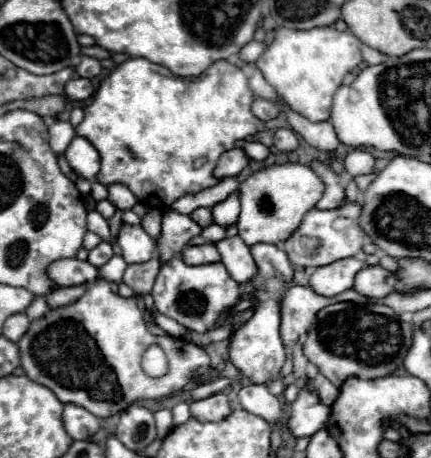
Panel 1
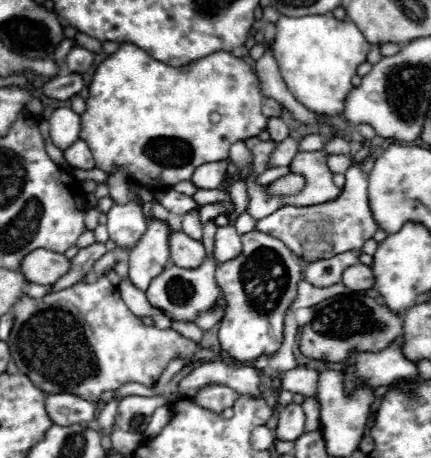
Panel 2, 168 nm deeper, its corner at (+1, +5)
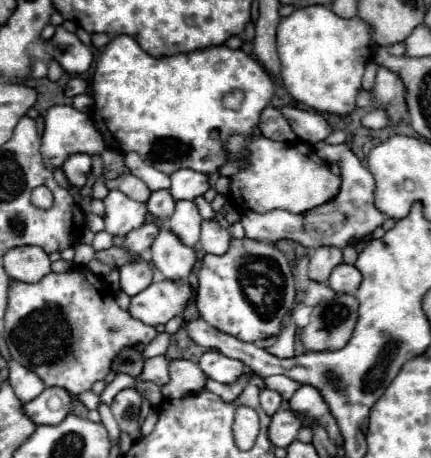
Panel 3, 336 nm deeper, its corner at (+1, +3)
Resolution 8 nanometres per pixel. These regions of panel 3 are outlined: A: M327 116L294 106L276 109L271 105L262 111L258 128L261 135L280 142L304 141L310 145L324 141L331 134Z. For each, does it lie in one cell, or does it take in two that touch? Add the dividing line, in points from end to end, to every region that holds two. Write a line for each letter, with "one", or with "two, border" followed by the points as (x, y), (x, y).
A: two, border (279, 109), (279, 112), (298, 139)

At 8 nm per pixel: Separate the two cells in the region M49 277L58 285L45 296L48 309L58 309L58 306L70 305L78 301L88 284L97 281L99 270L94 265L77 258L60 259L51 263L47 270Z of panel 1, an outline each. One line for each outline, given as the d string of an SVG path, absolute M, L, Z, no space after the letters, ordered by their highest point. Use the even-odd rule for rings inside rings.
M77 258L60 259L51 263L47 270L49 277L58 287L74 287L93 284L97 281L99 270L94 265Z
M88 284L53 289L51 293L45 296L48 309L58 309L58 306L70 305L74 301L78 301L86 289L88 289Z

